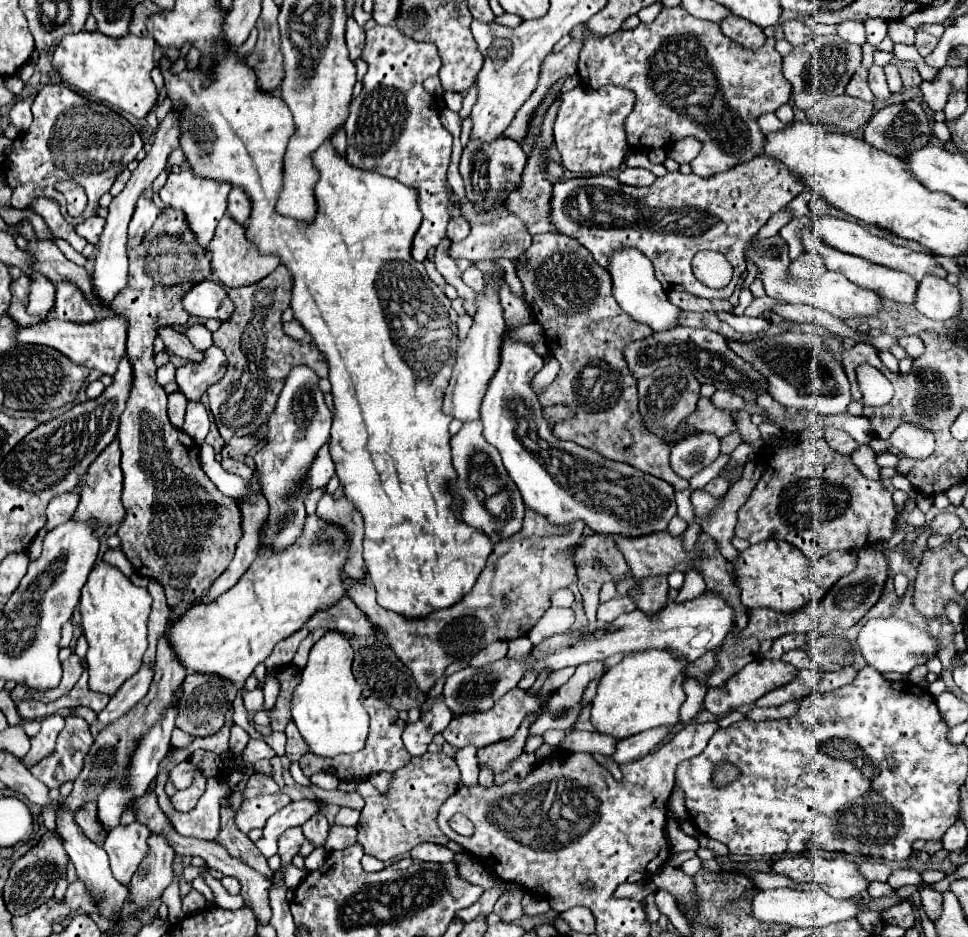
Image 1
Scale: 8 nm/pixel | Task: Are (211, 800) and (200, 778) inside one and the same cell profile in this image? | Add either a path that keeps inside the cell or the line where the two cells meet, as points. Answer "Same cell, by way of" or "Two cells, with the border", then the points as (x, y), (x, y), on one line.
Two cells, with the border (170, 799), (175, 810), (181, 812), (191, 811), (197, 805), (202, 793), (206, 790), (208, 780)

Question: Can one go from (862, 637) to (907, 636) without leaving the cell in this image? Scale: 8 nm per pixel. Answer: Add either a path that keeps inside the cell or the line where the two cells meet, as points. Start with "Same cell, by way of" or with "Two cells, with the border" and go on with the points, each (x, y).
Same cell, by way of (905, 635)

